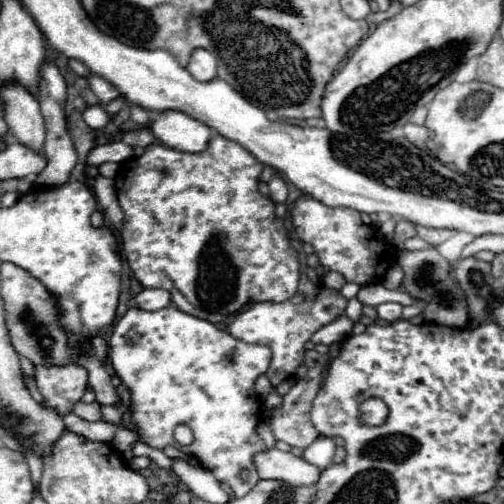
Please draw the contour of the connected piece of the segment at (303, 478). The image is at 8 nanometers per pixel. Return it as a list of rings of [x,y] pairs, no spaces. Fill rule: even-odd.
[[[268,449],[254,457],[260,479],[278,479],[292,487],[314,485],[320,479],[322,469],[306,463],[302,457],[284,453],[280,449]]]

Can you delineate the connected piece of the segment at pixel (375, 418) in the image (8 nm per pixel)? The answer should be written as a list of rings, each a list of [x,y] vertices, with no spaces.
[[[370,397],[360,403],[360,421],[364,425],[372,425],[372,427],[382,425],[386,421],[386,417],[388,417],[388,407],[382,399]]]

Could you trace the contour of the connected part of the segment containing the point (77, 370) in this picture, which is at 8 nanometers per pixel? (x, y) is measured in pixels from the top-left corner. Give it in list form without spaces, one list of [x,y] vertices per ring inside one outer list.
[[[72,363],[64,367],[36,365],[34,379],[38,391],[44,397],[44,407],[52,407],[60,415],[68,415],[84,395],[88,371]]]

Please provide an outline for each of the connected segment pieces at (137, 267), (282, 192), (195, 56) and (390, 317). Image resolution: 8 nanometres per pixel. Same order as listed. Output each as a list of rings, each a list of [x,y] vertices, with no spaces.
[[[214,135],[208,141],[208,149],[202,151],[202,153],[182,153],[182,151],[174,151],[174,149],[170,149],[166,145],[158,145],[158,143],[148,145],[144,149],[144,153],[150,153],[150,155],[142,155],[142,159],[138,157],[136,163],[134,161],[132,163],[122,163],[120,171],[118,171],[120,175],[116,177],[118,203],[120,203],[120,207],[122,207],[124,215],[126,215],[126,221],[124,221],[126,227],[122,225],[122,231],[120,231],[124,253],[126,253],[126,259],[130,263],[132,273],[136,275],[136,279],[144,287],[162,287],[162,289],[168,289],[168,291],[170,291],[170,287],[176,287],[186,297],[188,305],[198,307],[198,309],[202,309],[206,313],[218,313],[218,315],[232,315],[232,313],[240,311],[244,305],[248,305],[248,303],[258,303],[258,301],[280,303],[280,301],[288,301],[296,293],[298,279],[300,279],[298,255],[290,245],[288,231],[286,231],[282,219],[278,219],[276,213],[274,213],[274,203],[258,191],[260,173],[262,173],[264,165],[254,155],[250,155],[236,141],[230,141],[230,139],[222,137],[222,135]]]
[[[274,177],[268,181],[268,189],[270,189],[270,199],[274,203],[284,203],[288,197],[288,187],[284,183],[282,177]]]
[[[194,51],[186,69],[188,73],[198,79],[198,81],[210,81],[216,77],[216,67],[218,67],[218,59],[214,59],[214,55],[210,55],[210,51]]]
[[[382,303],[376,307],[380,319],[384,321],[396,321],[402,315],[402,305],[400,303]]]

